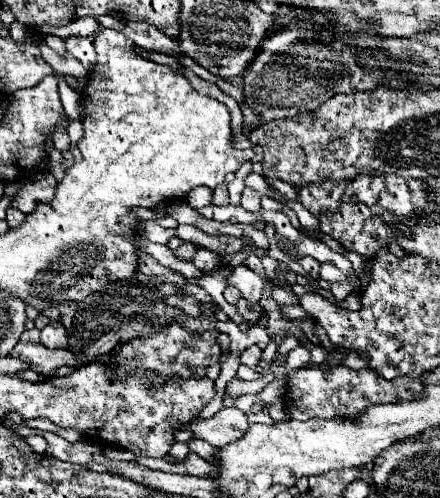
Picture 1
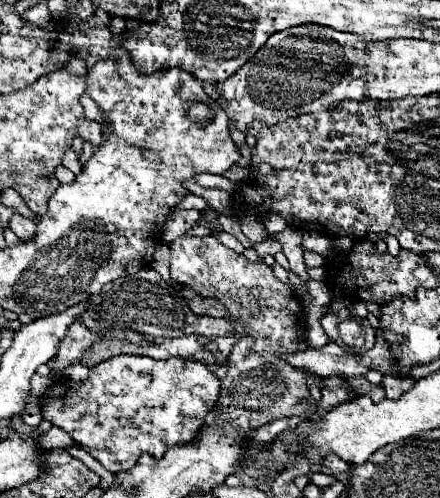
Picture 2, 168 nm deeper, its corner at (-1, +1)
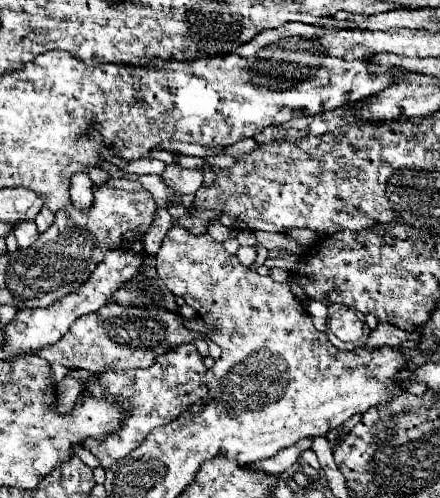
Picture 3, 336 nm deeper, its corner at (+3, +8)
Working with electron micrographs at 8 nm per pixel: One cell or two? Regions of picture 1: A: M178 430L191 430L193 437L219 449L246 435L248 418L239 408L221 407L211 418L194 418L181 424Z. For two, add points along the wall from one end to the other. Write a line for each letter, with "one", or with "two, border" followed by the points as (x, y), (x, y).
A: one

